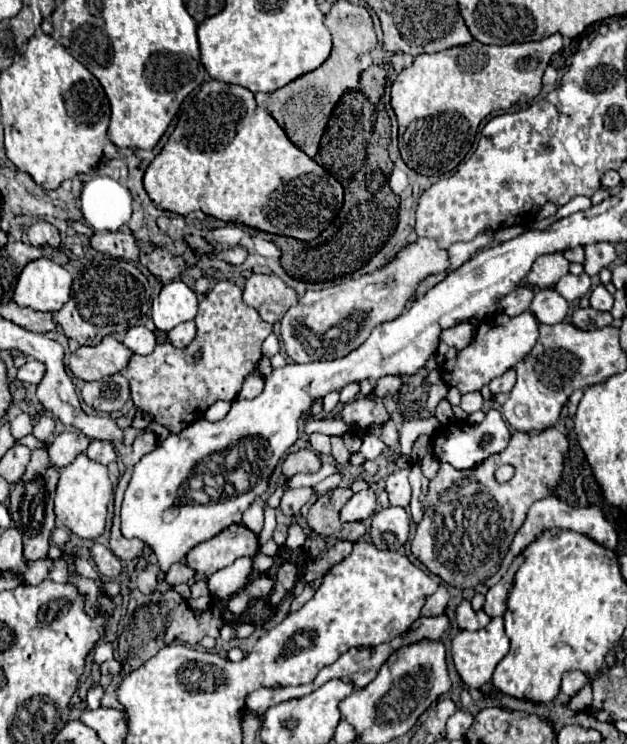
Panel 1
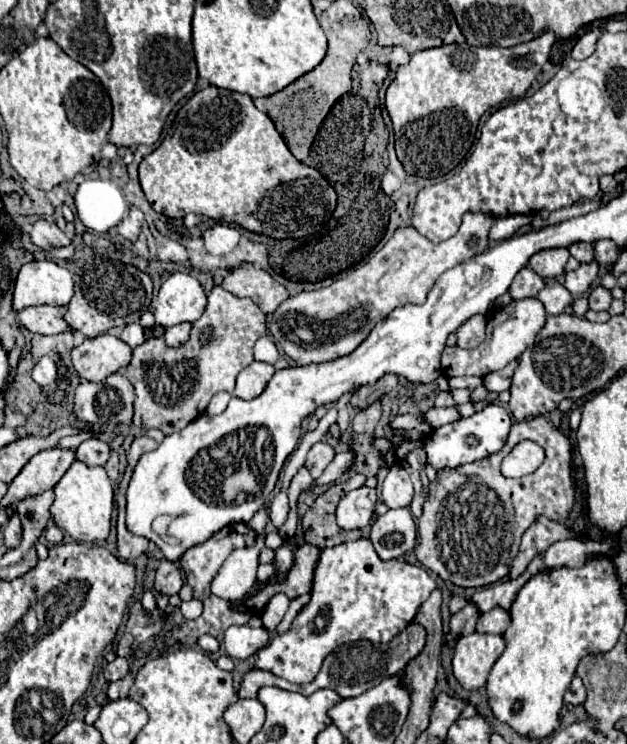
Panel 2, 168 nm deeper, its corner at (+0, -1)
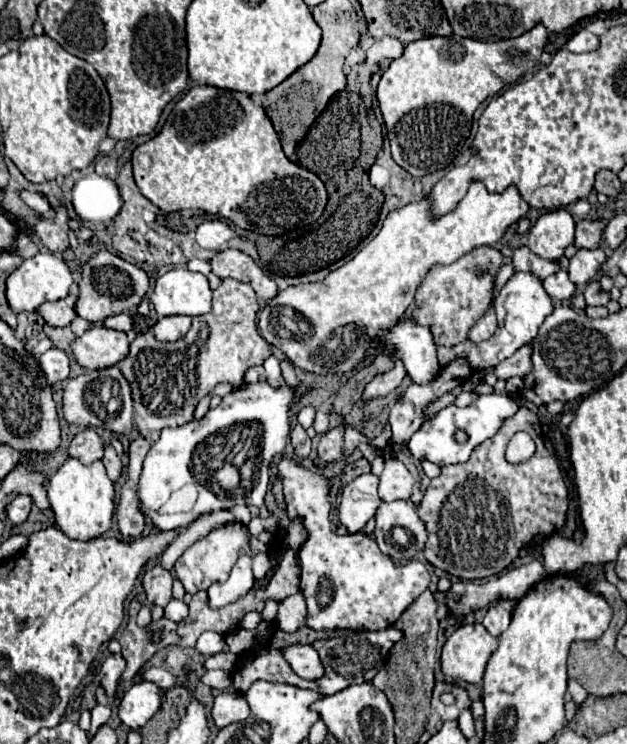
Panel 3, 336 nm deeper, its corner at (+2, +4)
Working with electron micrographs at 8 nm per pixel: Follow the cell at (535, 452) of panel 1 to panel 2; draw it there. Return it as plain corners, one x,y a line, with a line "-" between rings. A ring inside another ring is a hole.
534,417
514,423
506,445
498,453
456,469
440,469
436,481
428,487
424,513
418,519
416,559
440,579
458,587
484,587
500,581
508,575
520,537
536,515
546,515
560,523
566,521
574,503
570,461
572,445
568,437
544,417
-
524,439
532,439
546,451
544,463
520,479
502,477
502,459

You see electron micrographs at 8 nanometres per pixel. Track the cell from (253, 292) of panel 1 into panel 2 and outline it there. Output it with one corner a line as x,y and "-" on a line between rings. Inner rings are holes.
242,263
228,277
222,287
236,297
250,297
264,313
274,313
276,307
290,295
284,285
276,283
264,269
252,263

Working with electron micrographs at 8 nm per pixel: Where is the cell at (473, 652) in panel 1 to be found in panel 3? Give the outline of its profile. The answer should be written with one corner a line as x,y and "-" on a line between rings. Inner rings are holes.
480,622
464,624
456,628
442,646
442,672
454,680
478,684
482,682
486,662
496,648
498,638
494,638

